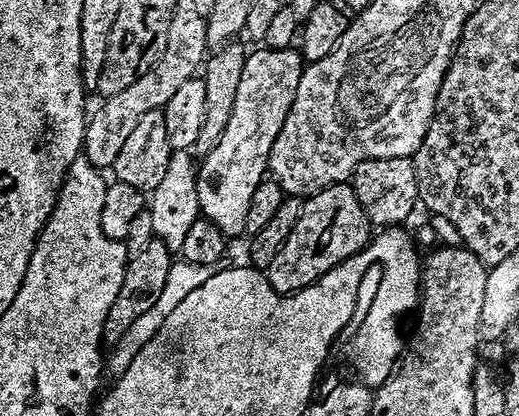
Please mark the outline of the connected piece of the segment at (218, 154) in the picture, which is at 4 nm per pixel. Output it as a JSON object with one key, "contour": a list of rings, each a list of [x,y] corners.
{"contour":[[[253,49],[246,54],[231,121],[227,121],[227,129],[223,129],[223,137],[219,137],[215,149],[208,151],[196,168],[200,214],[219,225],[226,237],[246,234],[251,193],[255,193],[262,179],[266,178],[271,145],[275,145],[275,137],[279,137],[279,129],[283,129],[299,89],[302,70],[303,56],[297,49]]]}

